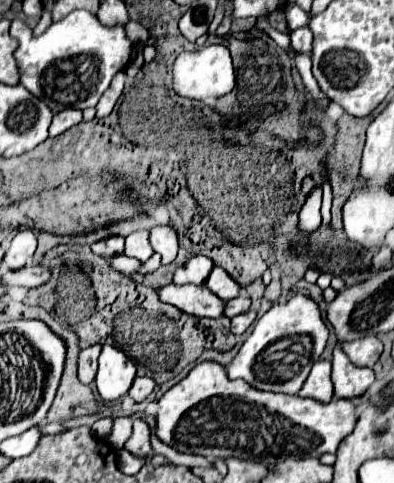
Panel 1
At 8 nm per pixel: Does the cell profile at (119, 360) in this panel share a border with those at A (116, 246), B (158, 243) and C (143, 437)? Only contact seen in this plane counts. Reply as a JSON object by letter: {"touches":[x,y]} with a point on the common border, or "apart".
{"A":"apart","B":"apart","C":"apart"}

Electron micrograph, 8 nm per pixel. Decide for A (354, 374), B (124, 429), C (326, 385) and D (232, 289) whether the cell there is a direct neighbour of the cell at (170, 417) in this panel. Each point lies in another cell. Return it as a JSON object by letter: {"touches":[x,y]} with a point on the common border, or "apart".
{"A":{"touches":[341,397]},"B":"apart","C":{"touches":[315,399]},"D":"apart"}

